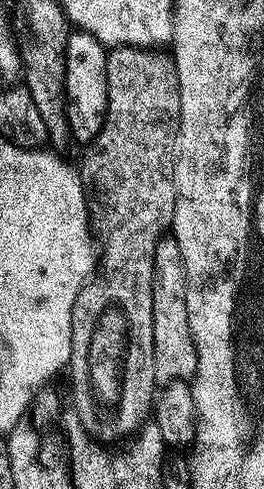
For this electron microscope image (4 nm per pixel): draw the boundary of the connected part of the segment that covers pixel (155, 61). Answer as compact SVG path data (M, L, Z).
M135 45L113 48L109 52L106 63L106 91L108 92L108 106L106 107L106 119L102 123L102 131L92 140L91 145L83 150L84 158L81 159L80 165L78 164L80 182L84 184L84 198L88 200L90 228L98 242L98 277L100 273L100 277L104 281L89 280L74 299L72 360L70 362L72 405L76 408L77 419L80 420L79 428L93 441L99 443L120 441L123 437L128 436L131 438L149 420L150 414L153 412L154 394L158 389L158 386L156 387L158 378L154 367L154 315L152 314L152 280L156 274L154 247L158 247L158 239L165 236L172 228L174 207L176 206L176 151L180 135L180 88L178 87L178 71L171 52L161 51L156 47L137 47Z

